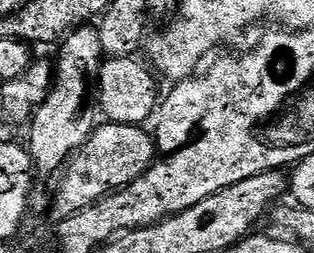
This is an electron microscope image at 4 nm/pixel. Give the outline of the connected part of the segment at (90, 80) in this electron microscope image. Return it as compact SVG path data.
M98 26L78 27L62 40L59 49L59 64L56 62L53 67L51 89L43 104L36 107L35 114L29 120L31 162L34 170L43 175L51 175L55 170L58 172L79 147L85 145L85 141L97 126L93 96L99 82L99 68L105 62Z

